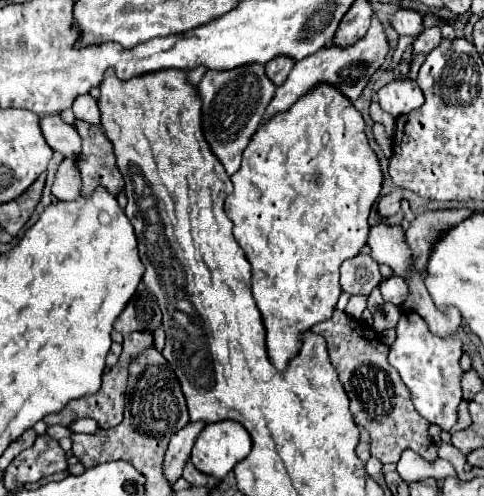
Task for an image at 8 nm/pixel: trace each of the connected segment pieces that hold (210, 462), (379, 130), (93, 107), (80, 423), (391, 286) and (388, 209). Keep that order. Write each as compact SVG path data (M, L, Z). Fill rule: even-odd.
M227 419L209 423L201 431L193 445L191 461L199 471L215 479L223 479L237 461L247 457L249 451L251 437L245 427L237 425L233 419Z
M375 123L375 125L373 125L373 135L375 135L377 143L381 145L385 157L389 159L389 157L391 157L391 143L389 143L389 139L385 137L385 128L381 123Z
M79 95L75 101L73 101L73 113L77 119L83 119L91 125L99 125L99 109L97 109L97 101L91 97L91 95Z
M77 419L75 423L69 425L73 433L97 433L97 421L95 419Z
M393 275L389 279L385 279L379 287L381 295L385 301L393 303L393 305L401 305L407 297L409 297L409 289L407 289L407 283L399 277L399 275Z
M389 193L379 201L379 217L381 219L389 219L391 215L399 213L399 203L401 203L403 195L401 193Z

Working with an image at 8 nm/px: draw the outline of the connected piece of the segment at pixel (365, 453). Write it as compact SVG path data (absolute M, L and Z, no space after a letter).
M359 427L359 431L361 431L361 439L359 439L359 445L357 445L357 455L363 463L367 463L367 459L371 457L369 455L369 433L363 427Z

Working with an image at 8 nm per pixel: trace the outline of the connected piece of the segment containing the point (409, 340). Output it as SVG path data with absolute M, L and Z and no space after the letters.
M403 313L397 323L397 339L389 349L389 363L399 371L403 383L411 391L411 399L415 409L429 421L443 427L443 431L451 431L459 417L461 403L461 341L459 337L441 339L433 335L427 323L417 313Z

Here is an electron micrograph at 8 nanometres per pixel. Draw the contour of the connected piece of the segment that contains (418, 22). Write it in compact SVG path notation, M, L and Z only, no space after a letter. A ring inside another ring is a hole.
M413 9L397 11L397 15L391 19L391 23L399 35L409 35L413 39L417 39L417 35L421 35L421 31L425 29L423 15L419 11L413 11Z

